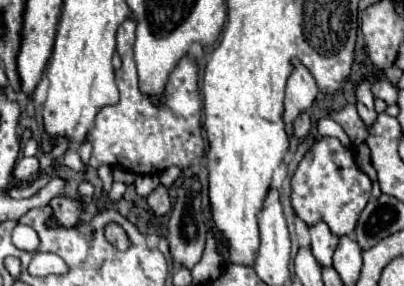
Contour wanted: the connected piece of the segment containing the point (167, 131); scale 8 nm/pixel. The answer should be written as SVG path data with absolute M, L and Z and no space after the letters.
M134 18L124 20L118 28L118 54L122 58L122 68L116 70L116 84L120 90L120 100L114 106L106 106L96 118L96 126L90 134L90 166L98 168L106 164L130 170L134 174L154 174L170 166L188 168L192 160L200 158L204 152L204 140L200 132L202 98L198 90L198 68L188 56L184 56L168 80L162 98L164 104L154 106L148 96L140 94L138 90L138 74L134 64L134 30Z

